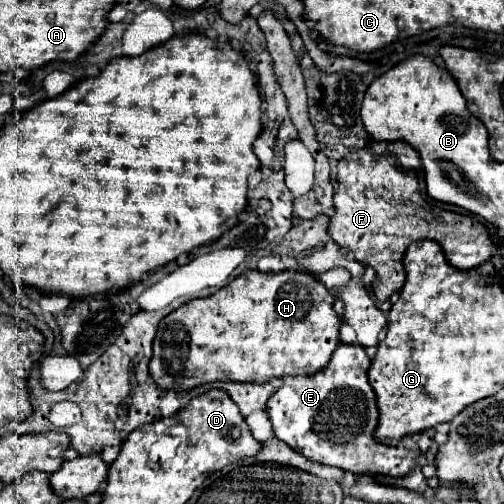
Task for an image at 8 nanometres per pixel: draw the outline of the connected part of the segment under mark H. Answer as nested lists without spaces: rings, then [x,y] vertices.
[[[246,270],[208,298],[198,298],[170,312],[158,326],[150,374],[164,390],[190,390],[214,380],[266,382],[276,376],[314,376],[326,368],[340,342],[342,320],[334,310],[334,296],[308,272]]]

